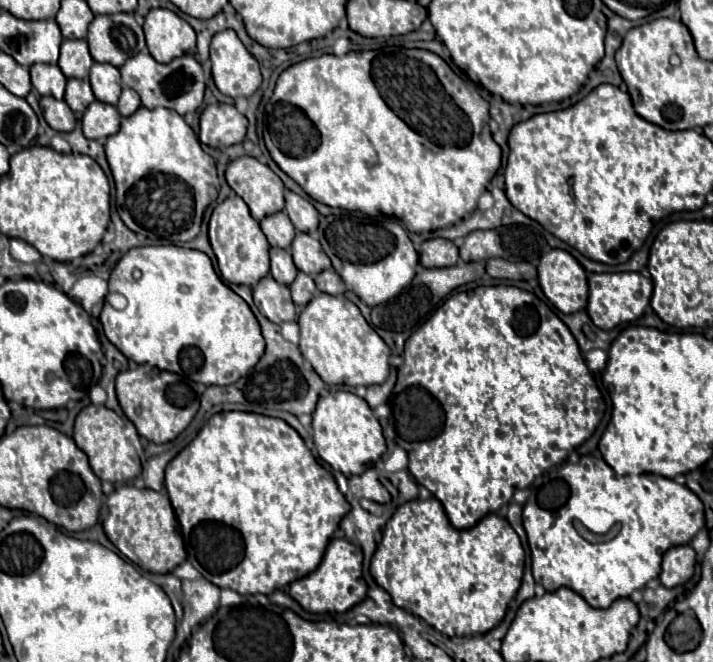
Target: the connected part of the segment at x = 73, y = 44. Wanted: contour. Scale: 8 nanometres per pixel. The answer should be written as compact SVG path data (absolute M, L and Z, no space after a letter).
M62 40L58 66L66 78L88 78L92 64L86 40Z

